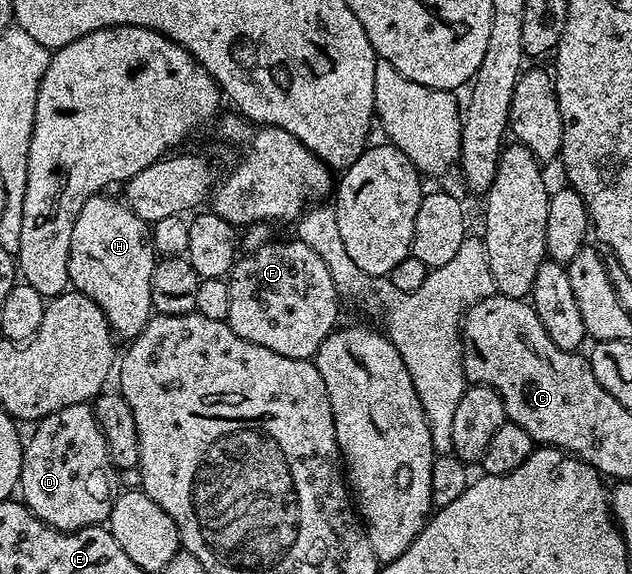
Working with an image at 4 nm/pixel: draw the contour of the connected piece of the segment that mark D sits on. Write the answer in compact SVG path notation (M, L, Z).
M80 403L71 405L67 408L59 409L58 412L51 413L50 416L40 419L35 425L35 430L25 443L22 460L22 472L20 473L20 484L18 487L21 501L34 516L38 516L38 520L42 520L47 526L53 526L55 530L81 530L87 526L99 526L107 523L116 497L120 493L119 475L109 456L108 442L105 440L103 432L99 424L97 424L95 409L89 403Z

